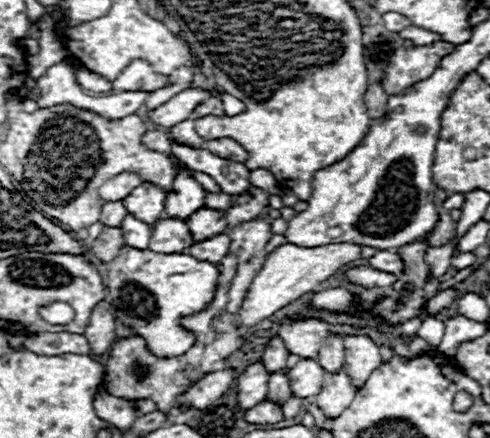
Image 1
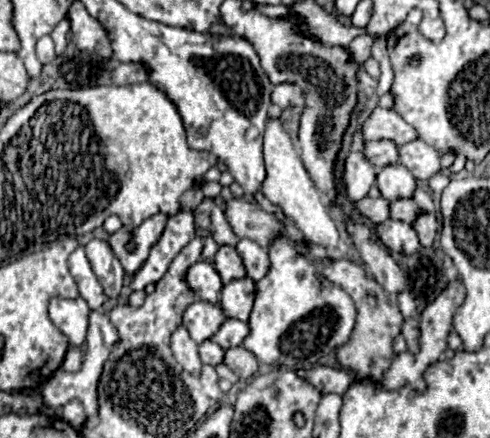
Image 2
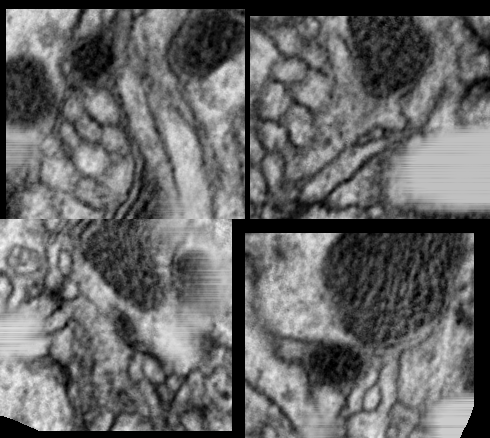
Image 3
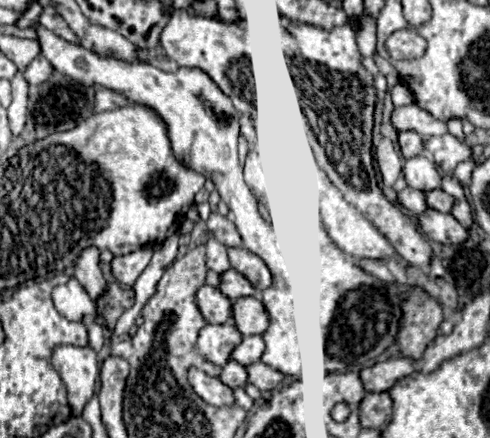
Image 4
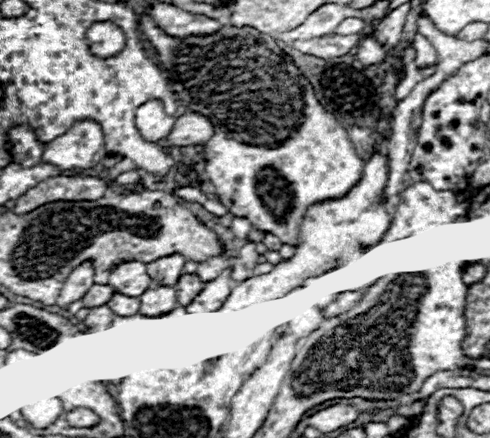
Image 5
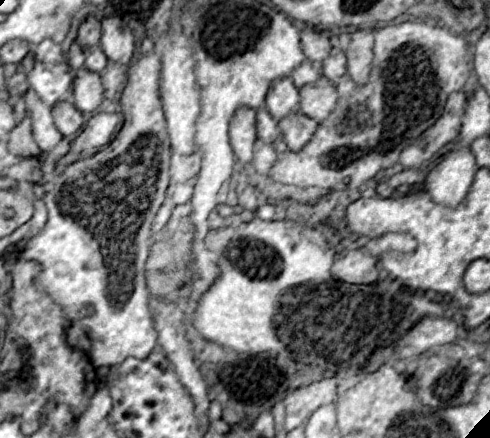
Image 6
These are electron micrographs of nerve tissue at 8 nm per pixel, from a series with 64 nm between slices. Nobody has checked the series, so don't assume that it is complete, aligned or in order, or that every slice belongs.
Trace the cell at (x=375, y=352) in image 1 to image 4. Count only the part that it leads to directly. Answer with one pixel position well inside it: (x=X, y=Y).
(x=412, y=117)

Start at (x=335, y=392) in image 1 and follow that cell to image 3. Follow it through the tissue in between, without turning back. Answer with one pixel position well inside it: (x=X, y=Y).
(x=58, y=173)

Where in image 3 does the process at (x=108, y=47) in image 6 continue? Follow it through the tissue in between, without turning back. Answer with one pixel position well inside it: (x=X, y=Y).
(x=101, y=107)

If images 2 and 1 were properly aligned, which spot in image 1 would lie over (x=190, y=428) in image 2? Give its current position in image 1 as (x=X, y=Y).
(x=35, y=209)

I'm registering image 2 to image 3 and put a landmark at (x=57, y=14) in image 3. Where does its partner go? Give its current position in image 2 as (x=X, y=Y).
(x=474, y=315)

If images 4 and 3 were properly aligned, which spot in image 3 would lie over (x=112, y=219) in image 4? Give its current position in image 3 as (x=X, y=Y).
(x=331, y=240)

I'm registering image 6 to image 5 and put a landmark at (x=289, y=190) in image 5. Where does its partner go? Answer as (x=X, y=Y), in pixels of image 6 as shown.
(x=250, y=272)

